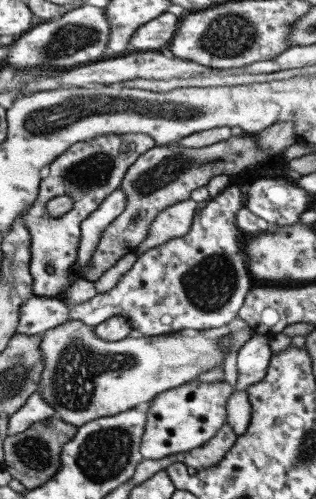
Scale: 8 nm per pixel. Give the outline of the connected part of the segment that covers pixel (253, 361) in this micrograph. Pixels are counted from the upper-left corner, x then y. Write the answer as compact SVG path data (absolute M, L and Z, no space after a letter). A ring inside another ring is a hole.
M252 334L251 338L241 344L236 354L237 390L247 390L257 384L266 373L270 359L268 335Z

